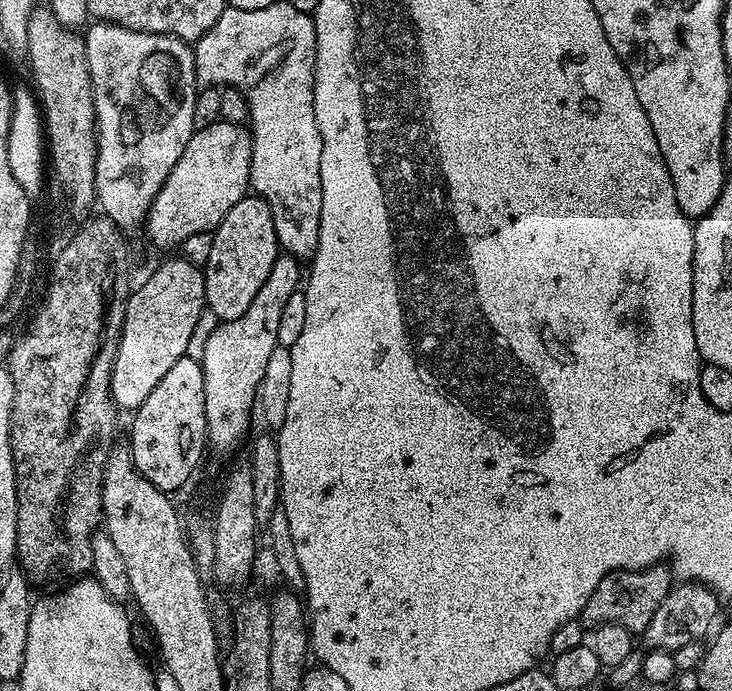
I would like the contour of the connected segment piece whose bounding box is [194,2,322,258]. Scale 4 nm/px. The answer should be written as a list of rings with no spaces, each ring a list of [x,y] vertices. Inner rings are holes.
[[[273,2],[262,10],[238,10],[225,7],[224,12],[206,30],[201,40],[195,41],[194,55],[196,57],[196,79],[204,86],[232,86],[236,81],[236,52],[240,52],[240,81],[238,87],[240,93],[248,99],[248,119],[252,134],[252,157],[250,158],[250,188],[255,195],[266,202],[266,206],[272,211],[274,218],[274,230],[276,231],[276,243],[287,255],[297,258],[310,258],[316,253],[318,246],[318,226],[320,225],[320,211],[322,210],[322,174],[320,163],[322,162],[322,134],[318,130],[318,122],[314,118],[314,74],[316,73],[316,22],[309,13],[290,6],[287,2]]]

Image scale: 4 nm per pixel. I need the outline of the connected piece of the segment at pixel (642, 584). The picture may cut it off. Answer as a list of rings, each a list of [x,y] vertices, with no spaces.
[[[663,563],[654,564],[651,568],[639,568],[637,572],[611,572],[602,578],[602,582],[598,582],[594,594],[590,594],[582,613],[583,623],[588,626],[617,624],[626,626],[626,630],[633,634],[644,633],[657,613],[658,606],[662,605],[662,600],[673,589],[674,580],[671,579],[673,577]]]

